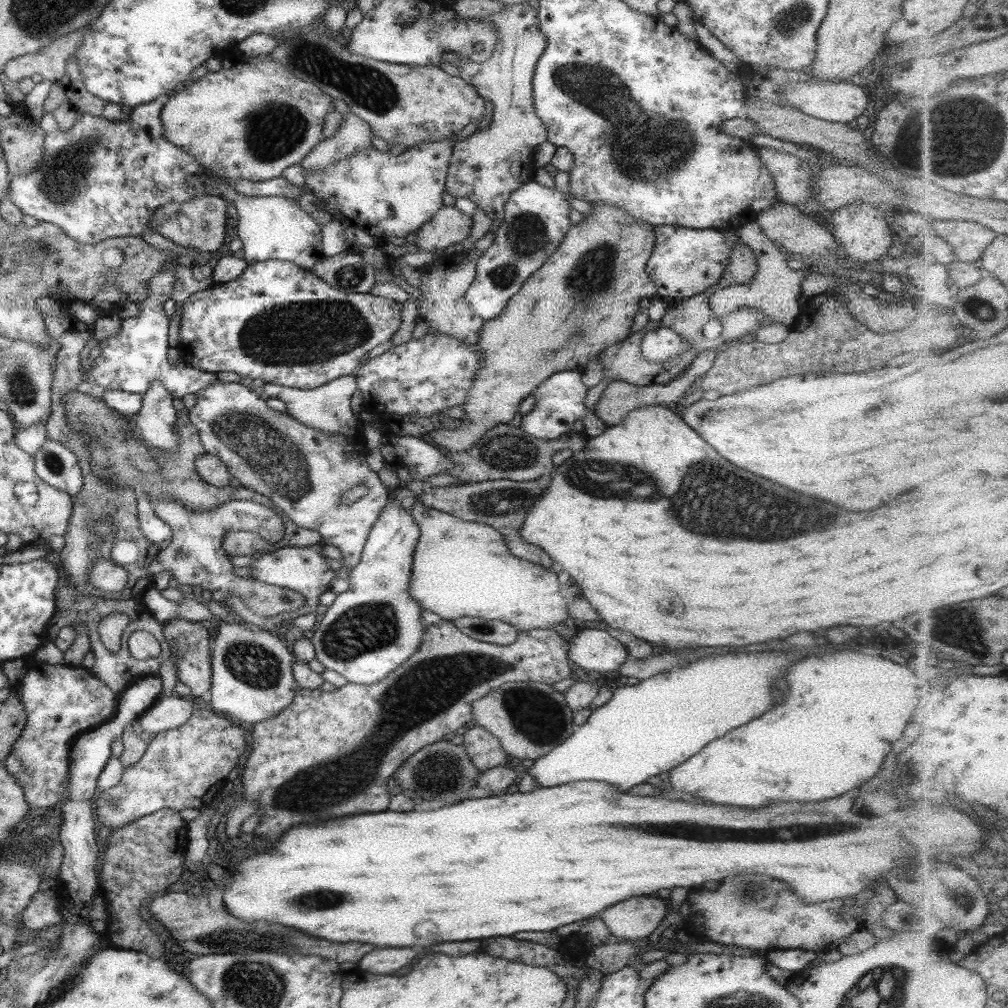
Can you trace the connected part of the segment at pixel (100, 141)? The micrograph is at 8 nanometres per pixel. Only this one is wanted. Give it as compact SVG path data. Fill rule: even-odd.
M169 90L147 104L138 104L131 109L125 121L109 121L101 116L87 113L76 113L76 119L71 128L60 132L53 119L52 112L43 112L39 120L39 128L43 136L43 159L37 163L35 169L10 179L5 197L13 203L23 216L31 216L39 223L55 224L65 236L79 244L97 244L105 238L119 236L135 236L141 238L143 232L149 230L149 218L155 208L167 202L183 202L193 196L217 196L217 189L209 187L205 178L217 178L219 186L231 188L245 196L281 196L285 200L296 200L302 187L289 183L284 177L251 182L245 179L227 179L209 173L195 157L188 155L171 142L162 138L160 114L161 108L169 95L175 93Z

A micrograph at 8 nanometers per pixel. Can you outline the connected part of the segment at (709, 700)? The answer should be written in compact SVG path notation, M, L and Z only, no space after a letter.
M775 652L727 654L703 658L683 668L675 668L665 674L641 680L636 685L619 684L603 706L591 711L585 724L576 726L567 740L551 749L546 756L536 758L525 772L530 773L538 786L543 788L575 780L603 780L613 784L619 792L625 792L637 784L643 784L649 776L657 776L667 770L671 772L674 766L691 758L705 744L767 712L767 708L771 708L773 704L773 698L769 694L773 688L773 680L781 678L781 672L787 666L791 666L791 660Z

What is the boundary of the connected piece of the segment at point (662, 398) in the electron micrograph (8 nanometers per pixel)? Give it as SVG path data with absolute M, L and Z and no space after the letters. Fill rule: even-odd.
M684 372L665 384L657 385L632 385L623 381L611 381L602 391L597 404L595 404L591 412L595 414L595 418L601 420L607 427L612 427L619 423L631 410L636 410L641 406L650 406L651 404L654 406L681 405L687 388L692 386L695 378L695 374Z

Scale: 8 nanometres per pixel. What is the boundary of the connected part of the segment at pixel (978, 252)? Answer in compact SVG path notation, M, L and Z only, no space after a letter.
M934 220L938 239L943 239L956 250L959 261L977 262L999 234L970 220Z

